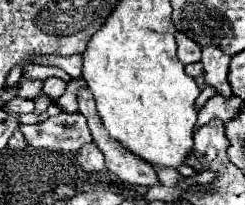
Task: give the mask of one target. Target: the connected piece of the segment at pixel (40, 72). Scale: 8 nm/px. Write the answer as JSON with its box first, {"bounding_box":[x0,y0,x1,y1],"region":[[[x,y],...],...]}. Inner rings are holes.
{"bounding_box":[23,64,72,83],"region":[[[37,64],[30,65],[30,69],[26,69],[23,72],[23,77],[26,79],[40,79],[42,81],[48,77],[58,77],[67,83],[72,80],[72,78],[61,68],[55,66],[42,66]]]}

